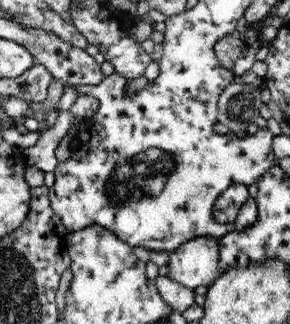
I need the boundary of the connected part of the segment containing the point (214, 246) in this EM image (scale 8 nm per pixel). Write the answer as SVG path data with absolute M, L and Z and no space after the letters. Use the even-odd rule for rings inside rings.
M212 236L195 237L185 241L178 249L169 253L168 278L195 290L200 285L209 286L219 276L218 239Z

